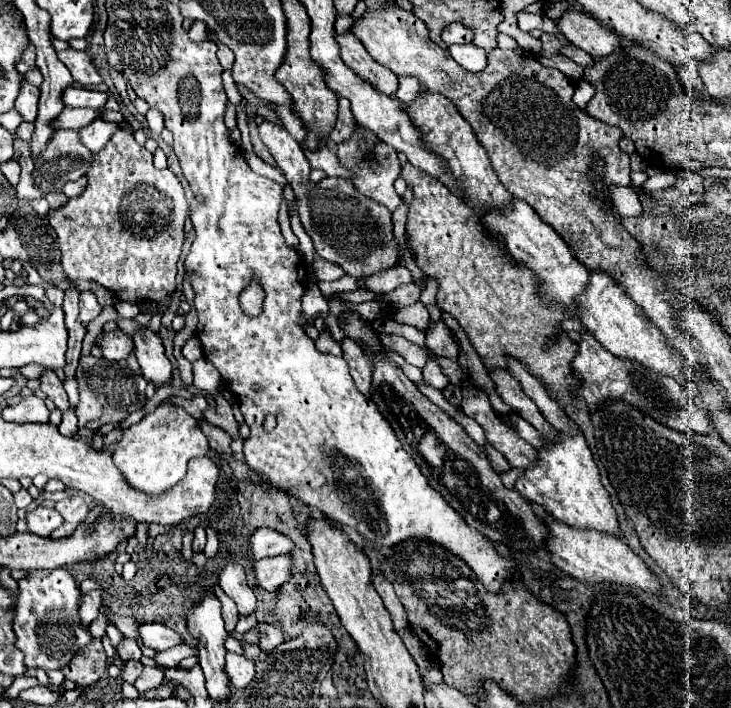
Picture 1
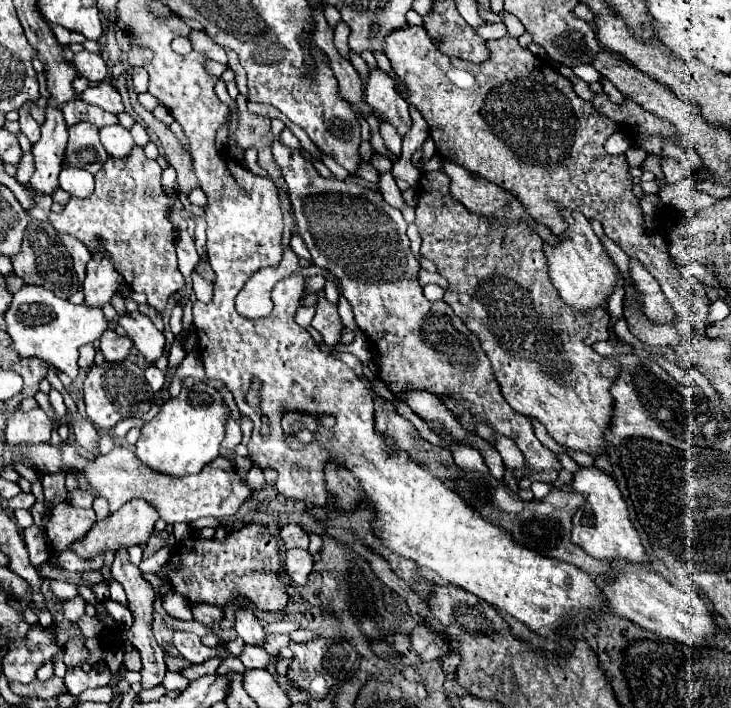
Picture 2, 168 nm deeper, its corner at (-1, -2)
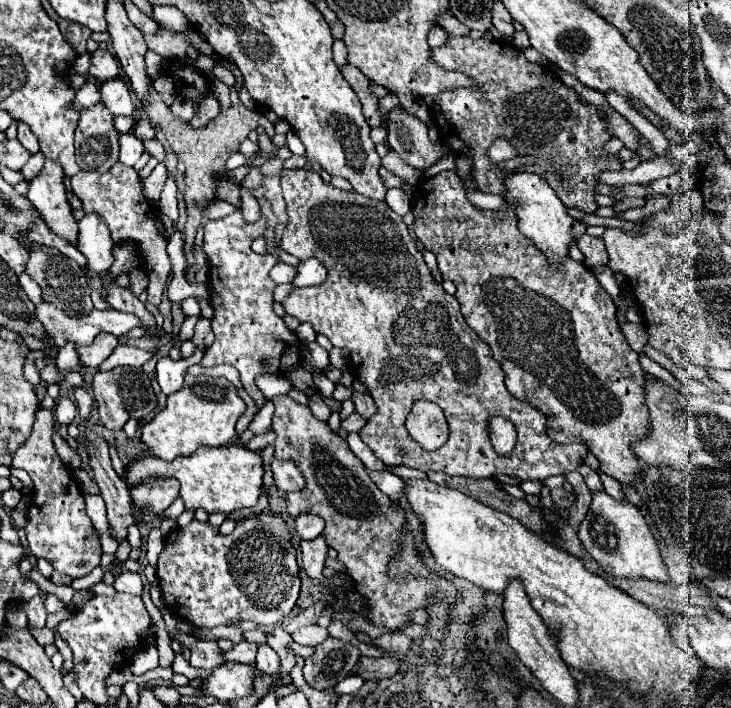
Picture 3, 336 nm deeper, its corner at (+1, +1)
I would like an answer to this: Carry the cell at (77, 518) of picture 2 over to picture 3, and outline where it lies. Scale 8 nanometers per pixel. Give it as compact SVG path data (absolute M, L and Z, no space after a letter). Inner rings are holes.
M39 409L31 437L13 455L13 467L27 471L33 481L33 507L29 507L27 511L25 525L29 553L35 559L47 559L55 571L77 579L89 575L89 571L101 563L103 551L99 545L99 537L91 525L91 519L85 513L83 493L77 487L77 481L71 477L69 467L55 451L51 439L53 433L53 411Z

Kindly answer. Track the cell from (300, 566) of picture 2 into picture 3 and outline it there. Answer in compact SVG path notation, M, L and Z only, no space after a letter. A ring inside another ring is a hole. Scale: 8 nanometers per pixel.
M319 535L317 539L313 541L303 541L301 543L301 559L303 559L303 569L305 573L311 577L311 579L317 579L317 581L325 581L323 577L323 565L325 565L325 559L327 559L327 541L323 535Z

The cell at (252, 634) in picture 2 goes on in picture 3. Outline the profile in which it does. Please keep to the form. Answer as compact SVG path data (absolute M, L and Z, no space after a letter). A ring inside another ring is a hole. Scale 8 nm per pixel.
M265 643L265 645L259 645L259 651L257 651L257 659L255 659L255 665L259 671L267 673L267 675L273 675L277 677L279 675L279 667L281 667L281 661L279 661L279 655Z

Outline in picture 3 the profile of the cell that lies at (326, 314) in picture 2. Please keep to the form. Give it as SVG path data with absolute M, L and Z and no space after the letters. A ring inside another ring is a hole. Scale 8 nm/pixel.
M305 169L281 173L281 193L287 203L289 217L279 243L281 249L297 259L317 257L329 271L325 283L291 291L287 301L283 301L285 313L301 323L311 323L315 333L329 337L335 347L349 353L349 367L353 369L353 375L365 383L377 405L377 413L365 423L359 435L383 463L415 467L421 471L441 471L451 477L459 475L471 479L491 479L507 473L521 481L543 481L551 475L565 475L583 463L583 457L589 453L587 445L559 445L551 441L545 427L545 415L507 391L505 371L493 359L489 345L483 343L483 339L461 319L455 295L445 293L433 279L405 223L395 211L389 209L387 203L325 185L315 171L307 173ZM419 399L433 401L445 411L449 439L437 451L421 449L405 431L405 417L409 415L411 405ZM493 415L501 415L517 427L517 445L511 455L497 455L489 443L487 421Z

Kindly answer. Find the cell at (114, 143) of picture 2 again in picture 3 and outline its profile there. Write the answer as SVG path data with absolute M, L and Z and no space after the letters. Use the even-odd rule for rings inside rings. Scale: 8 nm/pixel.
M123 133L119 143L121 143L121 157L119 157L119 161L123 165L133 167L139 161L139 157L143 155L143 151L145 151L143 143L135 135L131 135L131 133Z

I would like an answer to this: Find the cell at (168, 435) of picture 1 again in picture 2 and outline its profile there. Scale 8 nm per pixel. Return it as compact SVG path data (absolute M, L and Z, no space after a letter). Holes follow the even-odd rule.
M195 382L195 386L183 388L177 398L167 400L159 414L141 428L135 454L143 464L159 474L175 478L195 474L219 456L219 444L225 436L225 420L227 408L221 394L205 382Z

